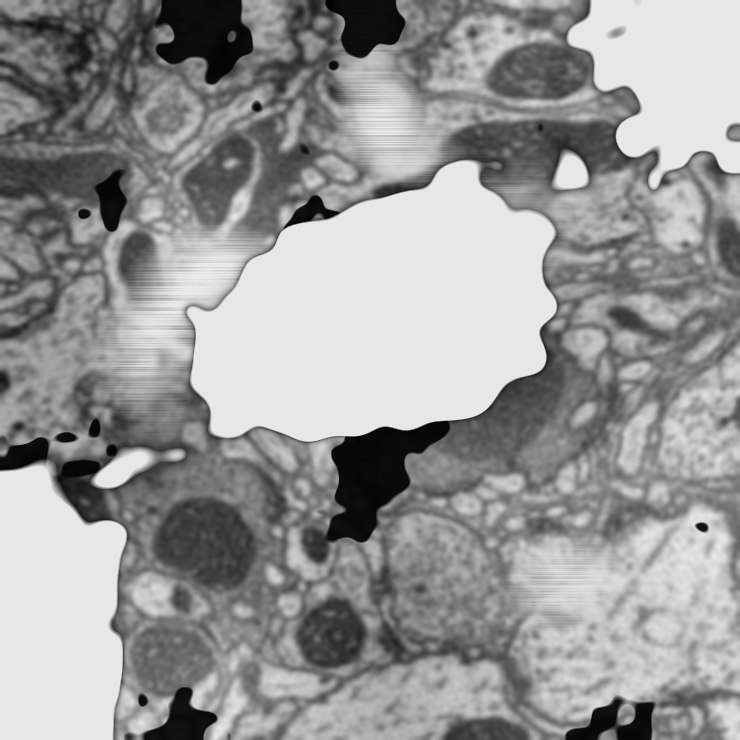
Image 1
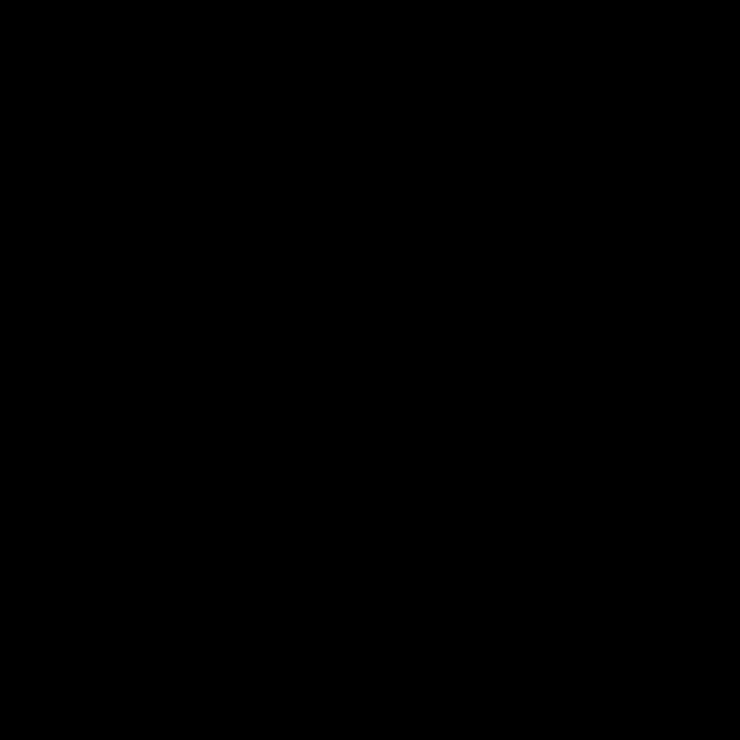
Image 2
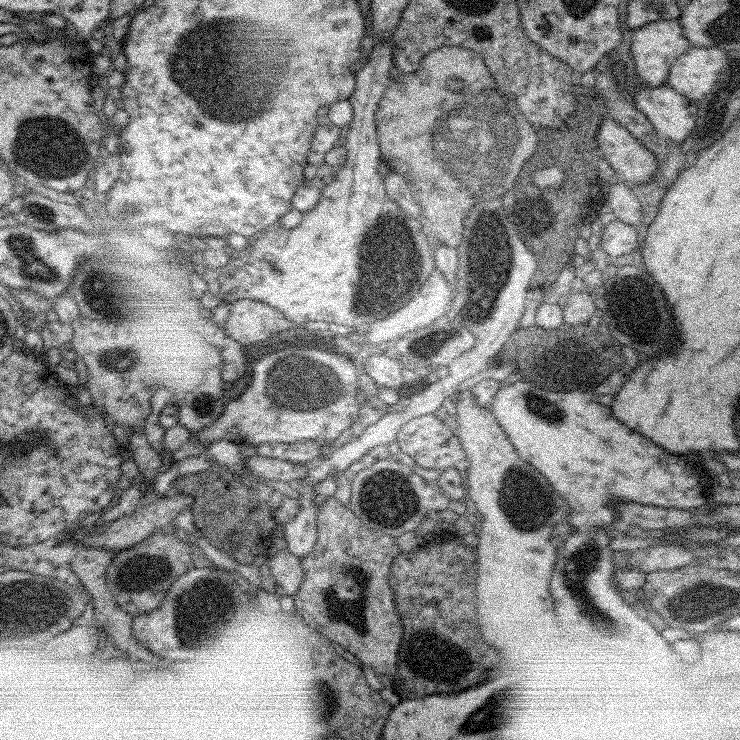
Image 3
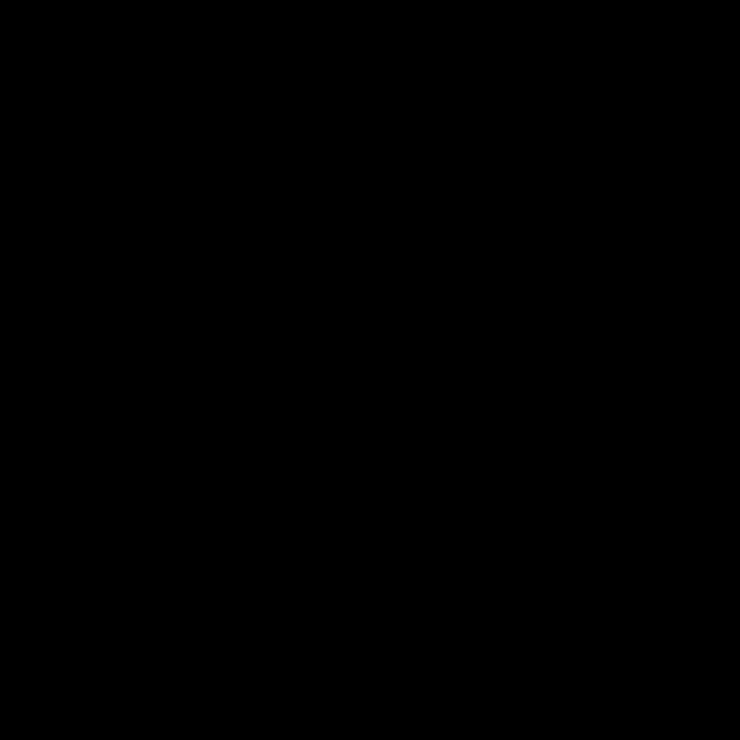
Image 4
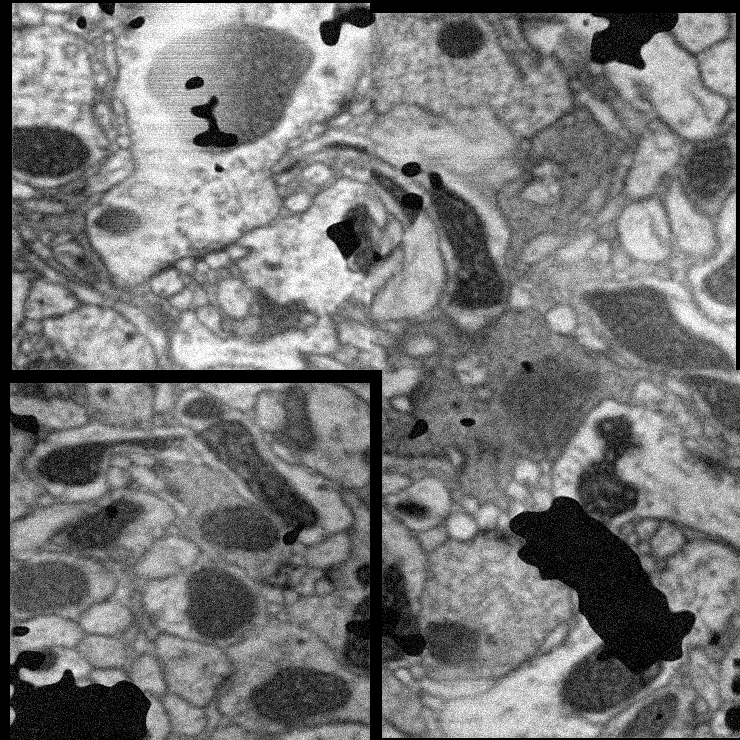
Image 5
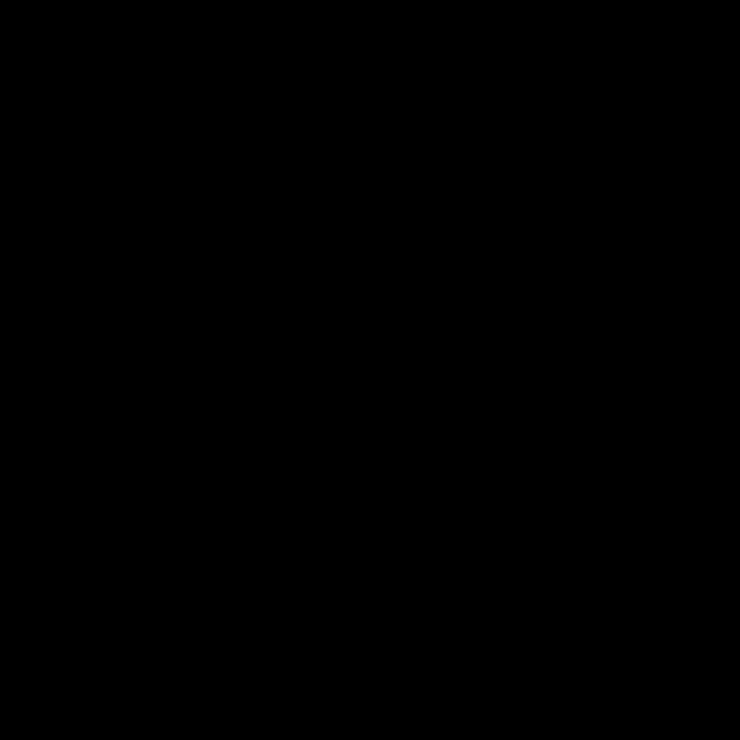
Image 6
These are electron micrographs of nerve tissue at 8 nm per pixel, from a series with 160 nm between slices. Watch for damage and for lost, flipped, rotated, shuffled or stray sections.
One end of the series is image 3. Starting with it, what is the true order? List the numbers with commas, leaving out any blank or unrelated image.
3, 5, 1

